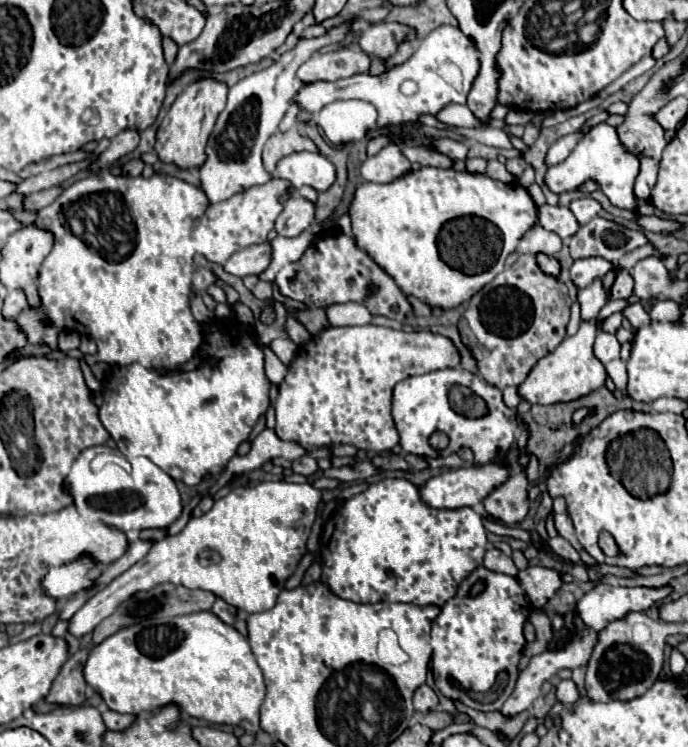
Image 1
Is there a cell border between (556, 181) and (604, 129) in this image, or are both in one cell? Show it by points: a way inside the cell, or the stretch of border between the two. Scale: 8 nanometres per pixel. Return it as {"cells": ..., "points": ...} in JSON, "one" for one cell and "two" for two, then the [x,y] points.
{"cells":"one","points":[[568,176]]}

